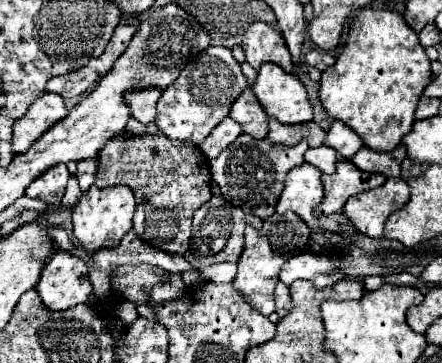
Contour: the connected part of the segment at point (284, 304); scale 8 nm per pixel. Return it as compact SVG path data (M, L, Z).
M279 282L277 288L275 288L275 304L277 304L277 310L275 312L277 312L279 320L283 320L289 314L291 306L293 306L291 296L289 296L289 288L283 282Z

